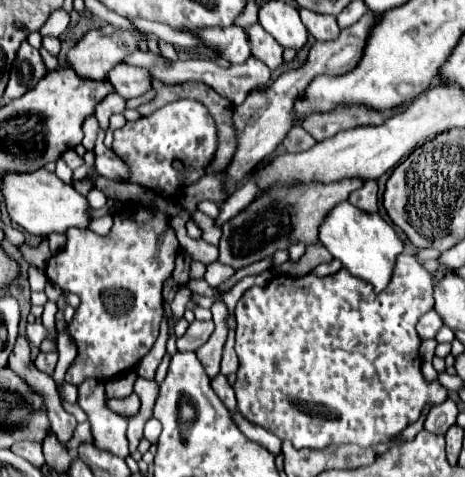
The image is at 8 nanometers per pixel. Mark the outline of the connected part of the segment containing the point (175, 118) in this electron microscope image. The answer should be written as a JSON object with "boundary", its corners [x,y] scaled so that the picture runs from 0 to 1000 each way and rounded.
{"boundary":[[[411,208],[359,216],[320,245],[269,258],[269,266],[247,275],[243,296],[243,317],[277,346],[282,384],[316,392],[342,409],[355,409],[363,413],[363,421],[381,417],[394,392],[394,367],[385,367],[385,358],[372,354],[372,338],[389,333],[398,342],[398,371],[424,379],[428,371],[437,371],[437,350],[454,338],[462,308],[467,308],[462,254],[428,212]]]}

